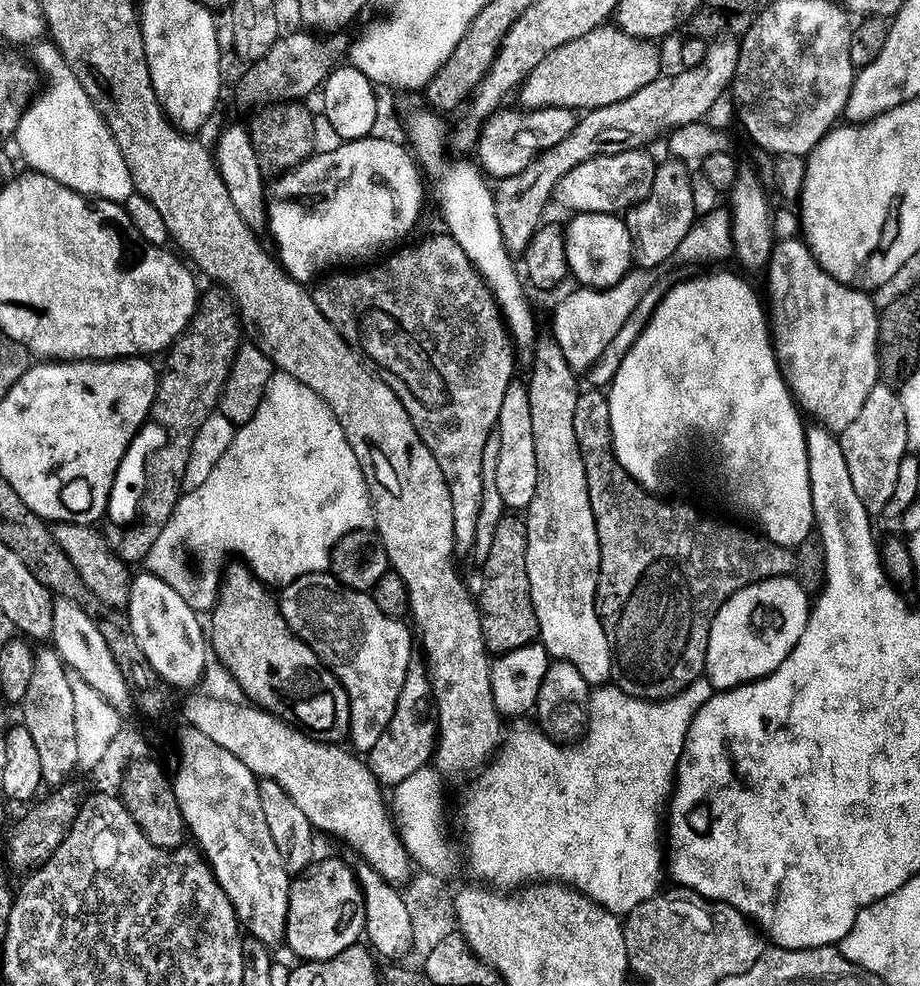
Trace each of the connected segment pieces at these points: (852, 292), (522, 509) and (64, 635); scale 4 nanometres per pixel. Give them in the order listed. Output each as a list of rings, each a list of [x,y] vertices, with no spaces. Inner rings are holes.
[[[800,246],[797,252],[782,247],[772,254],[772,261],[766,270],[768,276],[768,292],[772,295],[772,308],[770,304],[770,331],[776,350],[776,359],[780,362],[780,367],[784,374],[784,379],[788,381],[789,389],[799,407],[805,413],[813,416],[815,423],[827,428],[833,434],[843,434],[847,432],[854,422],[862,414],[866,402],[870,398],[872,391],[881,383],[880,378],[880,312],[871,295],[861,292],[848,285],[840,283],[835,276],[832,276],[818,261],[816,257],[808,251],[807,247]]]
[[[505,395],[502,402],[502,414],[498,425],[498,440],[500,436],[500,461],[494,464],[498,474],[498,490],[502,494],[502,502],[509,513],[527,513],[534,502],[538,490],[538,454],[534,446],[534,422],[527,395],[512,397]]]
[[[67,610],[60,617],[57,615],[51,621],[52,640],[56,643],[56,648],[60,651],[60,656],[72,667],[71,671],[77,676],[81,676],[106,702],[113,704],[117,710],[124,710],[128,704],[129,681],[124,681],[124,674],[120,670],[120,664],[112,657],[112,648],[108,645],[106,637],[100,633],[100,628],[88,617],[89,613],[84,610]]]

